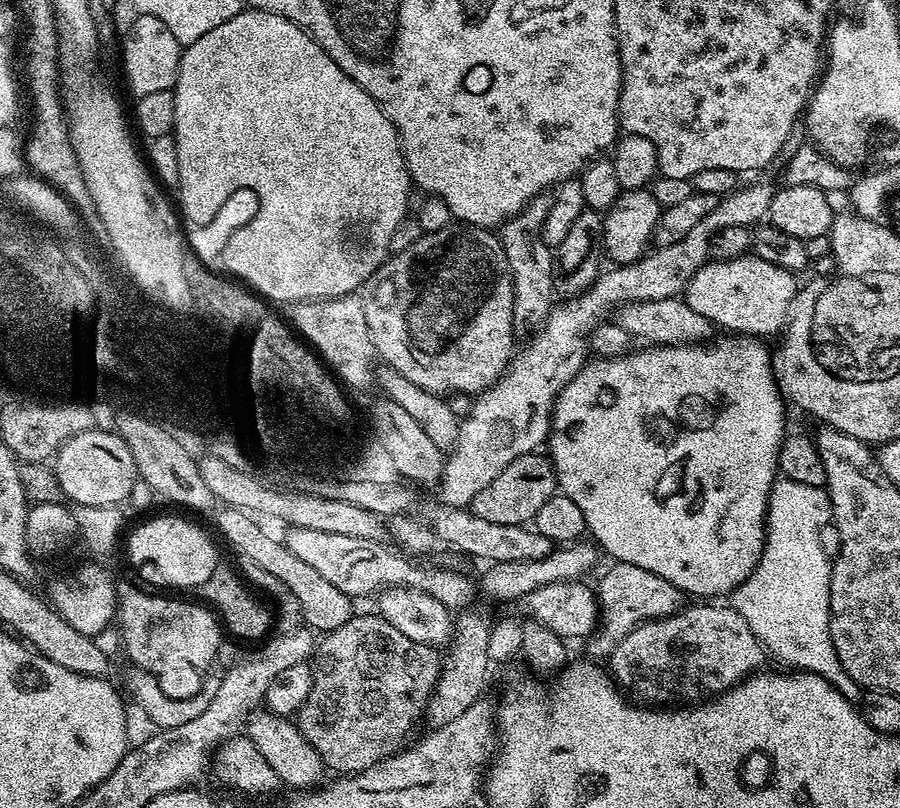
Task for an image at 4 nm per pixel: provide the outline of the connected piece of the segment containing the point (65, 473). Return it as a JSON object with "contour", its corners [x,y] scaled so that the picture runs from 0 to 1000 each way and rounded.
{"contour":[[[103,530],[100,533],[93,533],[91,537],[80,540],[61,561],[61,569],[58,584],[66,608],[69,611],[71,609],[88,627],[126,627],[139,623],[147,599],[153,592],[149,567],[147,567],[147,559],[144,559],[141,548],[132,537],[122,532],[121,535],[113,535],[110,530]]]}

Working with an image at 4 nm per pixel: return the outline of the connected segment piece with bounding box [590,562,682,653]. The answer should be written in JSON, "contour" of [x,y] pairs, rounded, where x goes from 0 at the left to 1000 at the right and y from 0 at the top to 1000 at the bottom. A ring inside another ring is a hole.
{"contour":[[[688,696],[677,697],[671,714],[667,718],[667,728],[661,729],[664,744],[666,761],[669,764],[669,776],[657,788],[658,802],[662,807],[674,808],[684,793],[692,790],[700,778],[717,765],[737,762],[750,757],[757,751],[758,734],[740,715],[724,710],[722,705],[713,705],[713,700],[702,700]],[[702,713],[702,724],[698,728],[698,717]],[[671,772],[671,778],[670,777]]]}

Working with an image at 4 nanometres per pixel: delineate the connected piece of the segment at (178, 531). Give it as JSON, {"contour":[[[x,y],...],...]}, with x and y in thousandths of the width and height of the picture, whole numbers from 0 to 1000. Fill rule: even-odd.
{"contour":[[[173,639],[156,649],[142,663],[142,693],[151,708],[164,723],[174,723],[174,729],[213,728],[221,729],[232,715],[242,692],[242,683],[227,653],[213,644],[200,639]]]}

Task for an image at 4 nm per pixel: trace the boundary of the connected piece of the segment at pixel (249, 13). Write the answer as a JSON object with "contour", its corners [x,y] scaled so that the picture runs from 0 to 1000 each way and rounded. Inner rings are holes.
{"contour":[[[272,12],[266,15],[260,22],[256,22],[256,27],[247,27],[247,32],[238,32],[238,37],[233,37],[233,42],[224,42],[224,47],[220,47],[220,52],[208,56],[203,61],[200,71],[200,85],[198,87],[198,97],[193,110],[196,121],[196,157],[193,167],[196,170],[196,179],[198,181],[198,239],[200,238],[200,252],[198,248],[198,257],[202,264],[206,274],[228,275],[238,270],[242,257],[251,245],[260,235],[264,235],[269,230],[278,230],[288,239],[287,245],[290,248],[287,265],[283,266],[276,278],[269,280],[258,292],[252,293],[248,298],[249,302],[249,332],[250,338],[257,339],[259,343],[266,344],[277,358],[283,359],[294,373],[302,374],[306,366],[332,366],[334,371],[359,371],[366,366],[389,366],[400,358],[407,349],[407,344],[411,344],[411,339],[416,339],[416,334],[420,334],[420,329],[426,327],[433,316],[436,301],[441,296],[438,285],[442,277],[447,275],[449,269],[454,266],[453,259],[453,233],[456,234],[456,219],[453,217],[453,207],[449,199],[449,188],[444,183],[444,165],[440,157],[433,151],[433,146],[429,146],[427,137],[420,131],[420,126],[416,126],[416,121],[411,121],[411,116],[407,116],[407,111],[402,111],[402,106],[398,106],[398,101],[393,101],[393,97],[389,97],[378,85],[376,77],[371,77],[371,72],[367,72],[367,67],[362,67],[362,62],[358,58],[344,40],[339,40],[327,27],[322,27],[318,22],[313,22],[303,15],[291,15],[288,12]]]}

